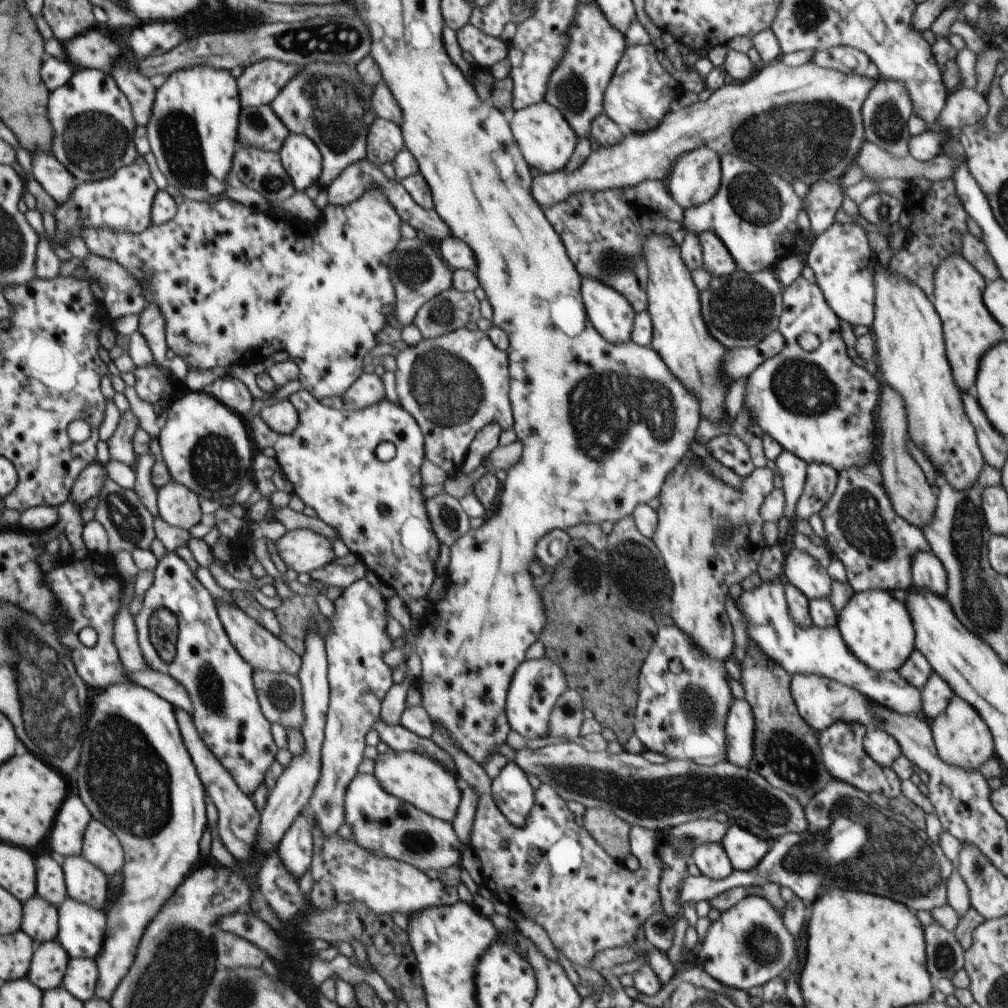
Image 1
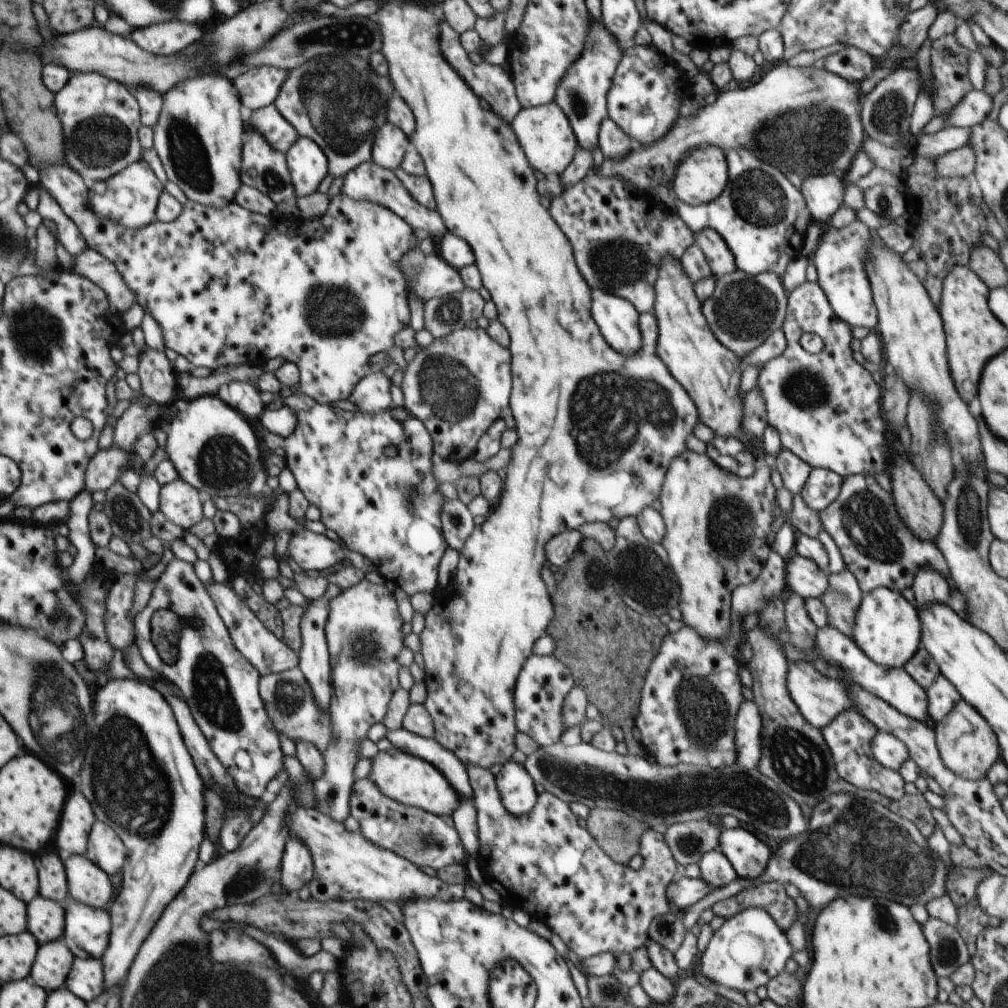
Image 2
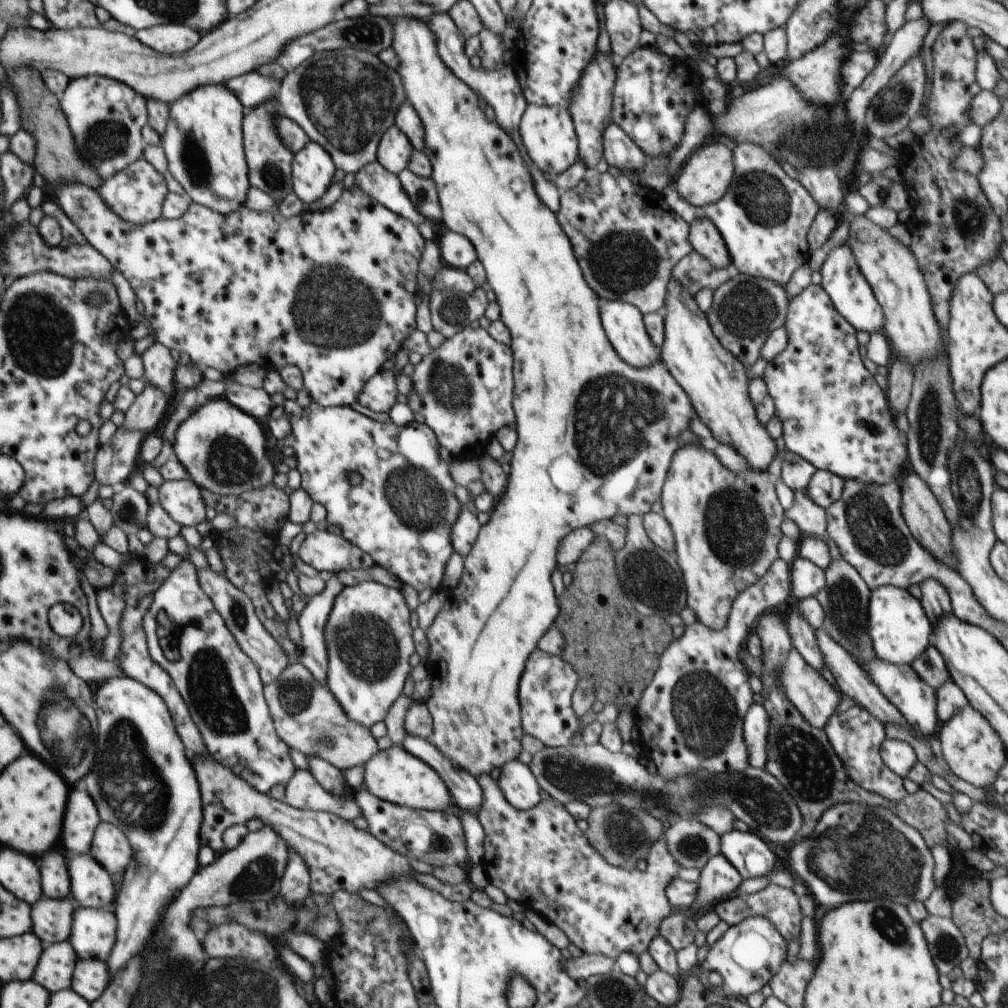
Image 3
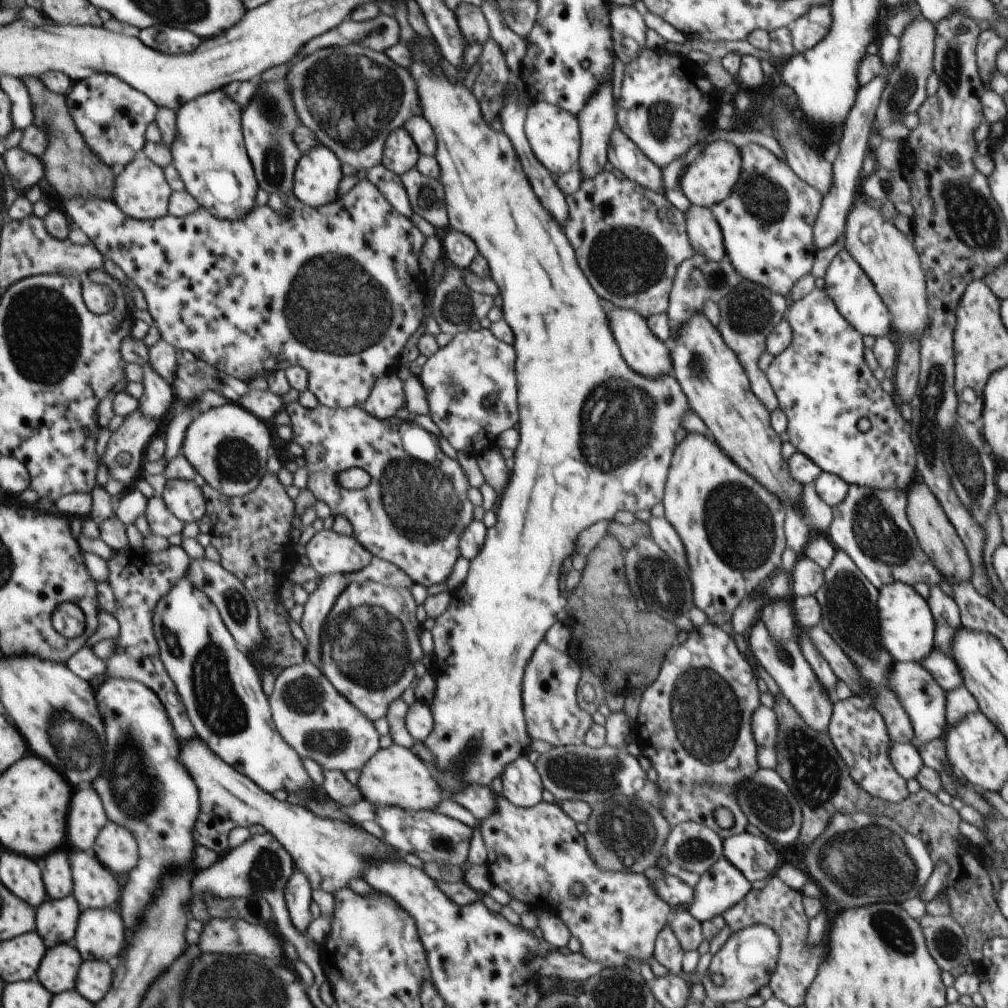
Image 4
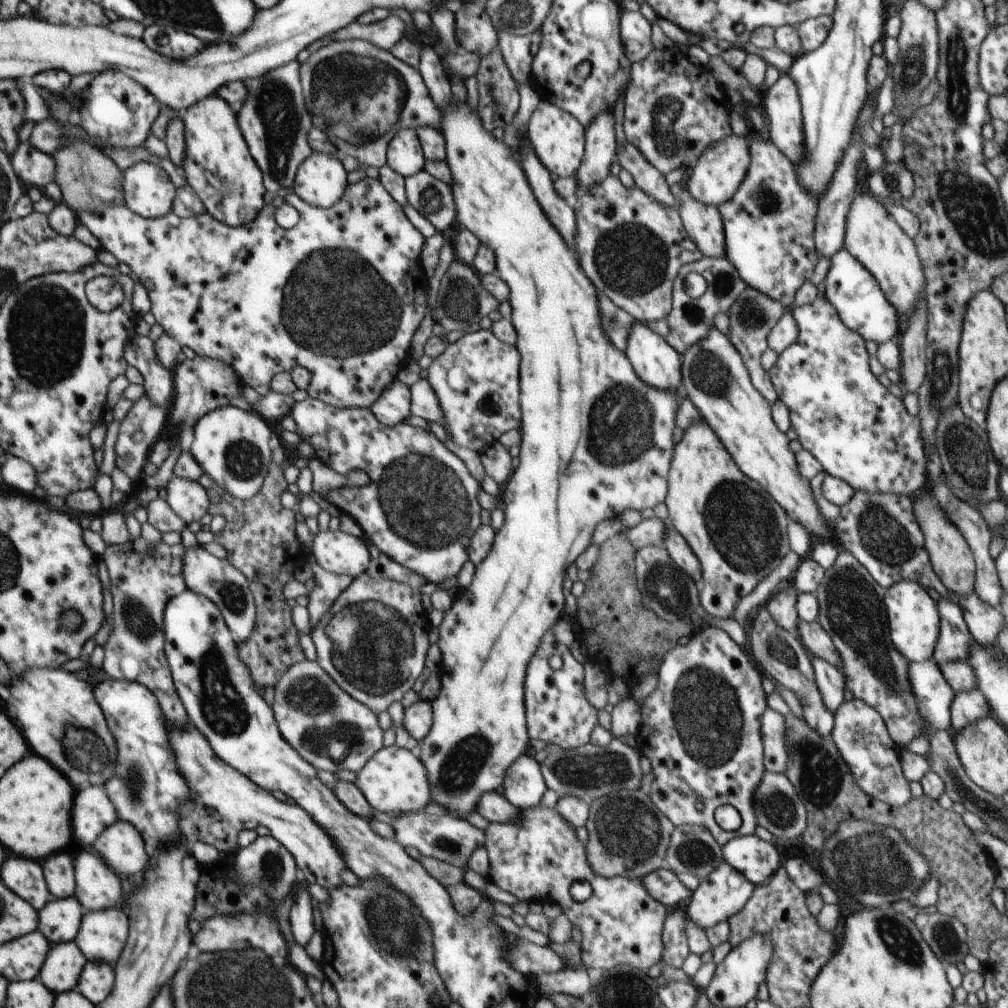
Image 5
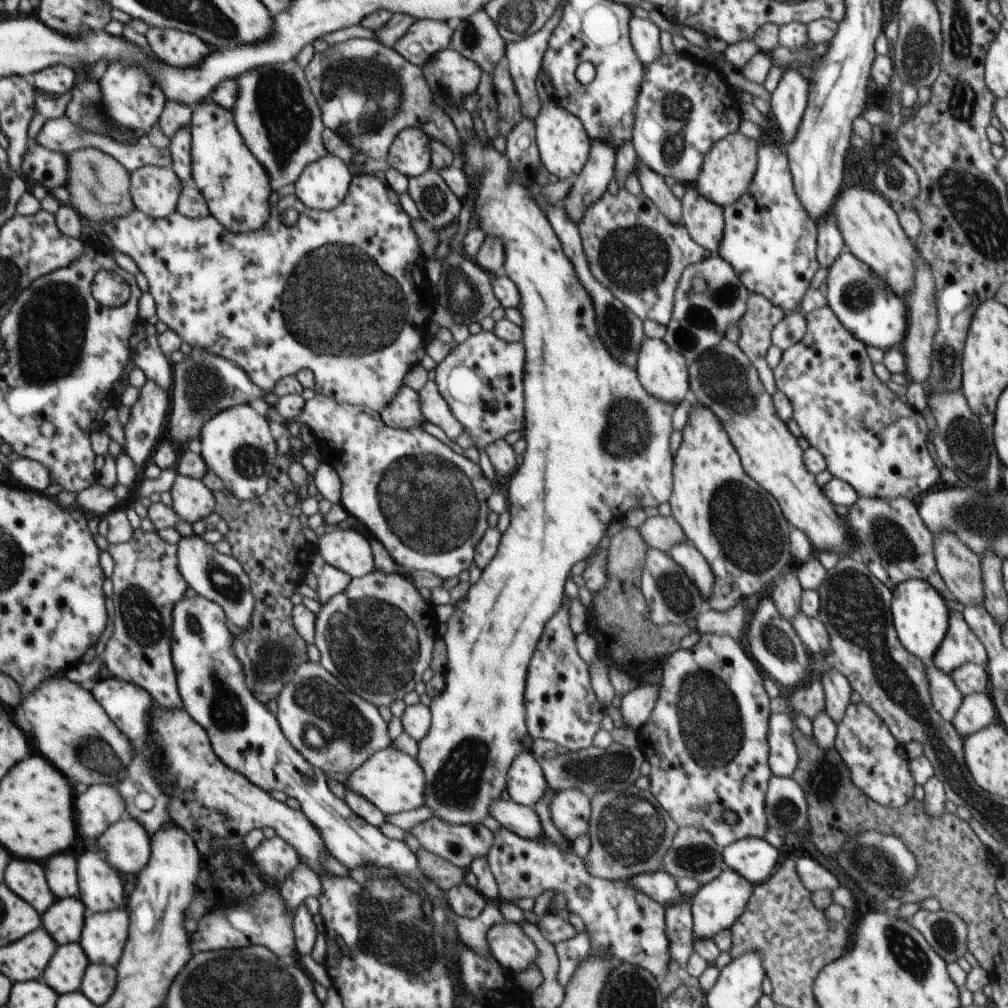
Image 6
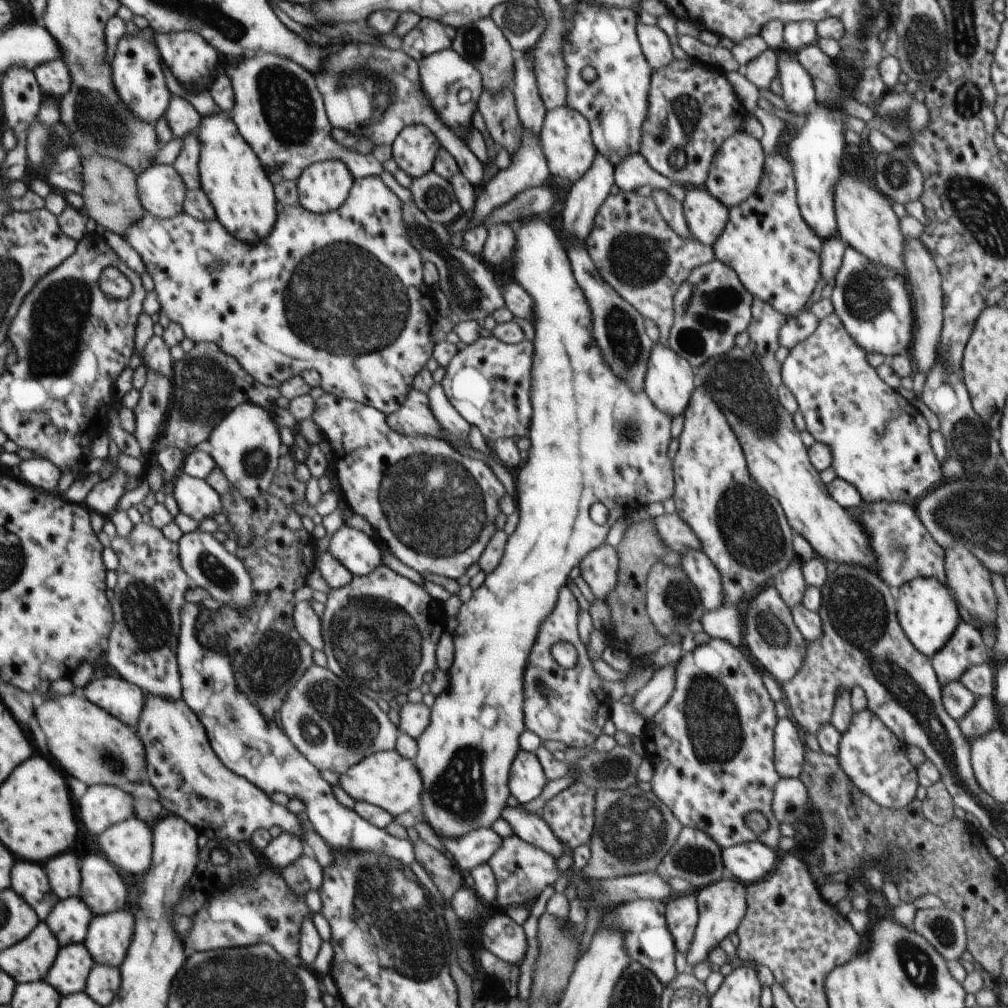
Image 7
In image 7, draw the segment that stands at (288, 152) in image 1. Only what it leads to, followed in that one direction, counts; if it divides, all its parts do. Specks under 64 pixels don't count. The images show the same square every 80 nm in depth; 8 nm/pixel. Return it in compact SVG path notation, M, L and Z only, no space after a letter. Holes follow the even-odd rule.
M341 160L311 164L297 178L299 204L317 215L332 212L344 204L354 179Z

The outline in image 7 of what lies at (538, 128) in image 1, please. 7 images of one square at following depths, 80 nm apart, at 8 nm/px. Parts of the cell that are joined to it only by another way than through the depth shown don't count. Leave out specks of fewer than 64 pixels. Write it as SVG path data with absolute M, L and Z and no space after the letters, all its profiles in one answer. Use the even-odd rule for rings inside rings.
M564 106L547 111L538 136L552 177L560 176L565 183L575 183L590 170L597 148L592 140L590 123L573 108Z

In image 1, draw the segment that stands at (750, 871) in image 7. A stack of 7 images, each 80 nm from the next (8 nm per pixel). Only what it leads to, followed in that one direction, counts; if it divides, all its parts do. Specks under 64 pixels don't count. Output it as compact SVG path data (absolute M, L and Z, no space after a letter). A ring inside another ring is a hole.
M736 824L727 828L721 845L733 868L744 872L758 867L762 857L769 851L768 842Z

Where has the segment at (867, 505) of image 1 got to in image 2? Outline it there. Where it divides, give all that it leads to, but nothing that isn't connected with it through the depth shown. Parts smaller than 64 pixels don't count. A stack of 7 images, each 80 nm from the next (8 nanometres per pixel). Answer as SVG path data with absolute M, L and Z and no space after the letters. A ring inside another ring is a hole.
M888 474L850 475L843 478L837 500L819 511L823 529L834 539L845 565L857 576L864 593L884 587L895 591L910 588L917 572L924 567L934 569L950 585L950 606L958 616L969 620L969 608L963 592L955 585L940 549L930 541L920 540L898 514Z

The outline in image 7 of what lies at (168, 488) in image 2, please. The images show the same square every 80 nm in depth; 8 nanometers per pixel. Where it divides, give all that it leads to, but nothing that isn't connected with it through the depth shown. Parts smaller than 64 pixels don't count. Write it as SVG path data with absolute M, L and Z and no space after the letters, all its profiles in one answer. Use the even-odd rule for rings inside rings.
M180 472L173 483L173 496L179 510L194 517L199 523L222 513L222 496L205 479Z

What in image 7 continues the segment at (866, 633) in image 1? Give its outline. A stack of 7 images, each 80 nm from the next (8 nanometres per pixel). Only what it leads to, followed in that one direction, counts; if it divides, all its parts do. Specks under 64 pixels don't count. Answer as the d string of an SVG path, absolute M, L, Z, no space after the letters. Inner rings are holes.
M918 577L903 584L896 592L897 619L908 640L923 655L931 658L950 640L961 622L958 602L947 584L938 579Z

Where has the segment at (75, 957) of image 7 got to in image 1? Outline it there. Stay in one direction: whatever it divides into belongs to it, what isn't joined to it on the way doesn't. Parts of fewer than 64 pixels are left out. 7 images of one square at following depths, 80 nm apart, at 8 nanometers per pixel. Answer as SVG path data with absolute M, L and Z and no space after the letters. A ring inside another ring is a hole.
M58 940L39 943L26 977L43 992L50 991L62 986L70 962L69 953Z

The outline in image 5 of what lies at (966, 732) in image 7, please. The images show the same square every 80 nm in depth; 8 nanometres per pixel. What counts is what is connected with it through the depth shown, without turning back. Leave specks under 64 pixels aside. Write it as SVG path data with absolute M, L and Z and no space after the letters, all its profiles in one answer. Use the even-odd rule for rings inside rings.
M974 689L973 691L956 693L950 712L951 730L958 732L968 725L978 722L980 718L986 718L990 714L990 708L986 706L984 696Z

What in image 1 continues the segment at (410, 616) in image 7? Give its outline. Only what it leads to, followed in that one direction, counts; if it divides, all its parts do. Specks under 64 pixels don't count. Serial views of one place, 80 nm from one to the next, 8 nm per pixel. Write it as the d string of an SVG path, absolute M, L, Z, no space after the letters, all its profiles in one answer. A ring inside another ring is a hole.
M366 579L353 582L343 589L342 594L334 600L334 613L329 618L329 629L325 634L325 647L327 652L327 679L329 682L329 709L325 724L325 737L321 748L321 773L310 797L308 808L315 816L318 826L325 835L337 832L345 822L345 794L349 782L358 773L358 766L364 758L366 734L372 729L375 721L381 718L381 704L386 693L393 687L392 671L386 662L384 654L396 648L386 631L388 624L387 600L383 594Z

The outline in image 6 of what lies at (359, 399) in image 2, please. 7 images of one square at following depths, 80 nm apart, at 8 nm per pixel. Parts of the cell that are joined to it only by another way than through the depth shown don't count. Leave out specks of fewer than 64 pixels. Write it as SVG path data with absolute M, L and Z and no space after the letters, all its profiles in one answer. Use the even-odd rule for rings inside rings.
M404 385L393 401L380 413L382 420L393 429L422 429L426 417L422 414L419 394Z

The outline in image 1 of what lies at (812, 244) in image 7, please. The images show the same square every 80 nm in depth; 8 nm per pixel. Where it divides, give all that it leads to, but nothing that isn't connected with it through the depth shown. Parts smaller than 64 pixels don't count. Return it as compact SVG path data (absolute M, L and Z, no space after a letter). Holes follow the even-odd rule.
M726 154L721 160L721 187L718 192L706 203L683 210L683 226L699 235L704 231L712 231L728 249L738 269L748 274L776 268L780 260L796 254L797 242L802 240L798 233L798 214L803 208L803 200L796 195L792 185L779 174L764 173L758 166L750 164L749 160L742 160L740 156Z

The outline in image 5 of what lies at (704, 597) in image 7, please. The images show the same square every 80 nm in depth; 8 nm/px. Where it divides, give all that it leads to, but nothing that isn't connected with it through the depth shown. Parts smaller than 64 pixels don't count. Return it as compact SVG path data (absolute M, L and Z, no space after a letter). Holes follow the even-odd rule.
M667 524L667 537L665 540L669 557L697 584L702 581L701 564L696 558L690 545L683 536L670 524Z

